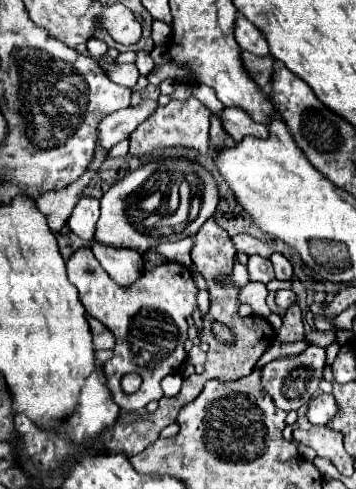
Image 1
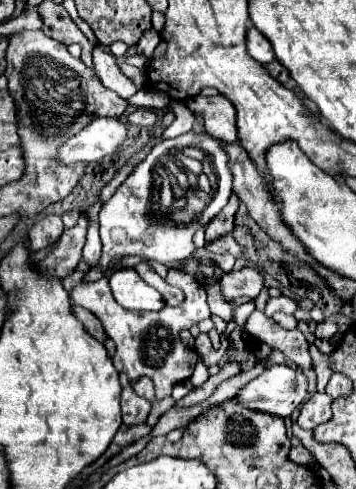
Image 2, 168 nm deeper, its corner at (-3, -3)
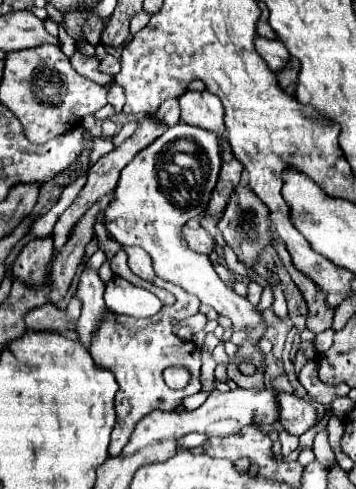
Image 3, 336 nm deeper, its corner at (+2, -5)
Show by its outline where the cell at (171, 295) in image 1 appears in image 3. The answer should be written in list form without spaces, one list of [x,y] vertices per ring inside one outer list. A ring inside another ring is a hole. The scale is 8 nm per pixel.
[[[124,246],[123,249],[128,255],[128,266],[140,278],[169,290],[171,294],[175,294],[177,302],[169,308],[163,308],[159,314],[151,316],[151,318],[131,318],[131,316],[121,316],[115,314],[111,310],[107,310],[105,320],[97,326],[97,336],[91,344],[91,358],[95,362],[95,366],[111,370],[119,390],[115,394],[115,414],[117,414],[117,428],[111,434],[111,444],[109,444],[109,456],[117,456],[121,454],[123,446],[129,442],[129,436],[135,428],[135,424],[149,412],[153,410],[165,410],[171,412],[177,406],[181,406],[185,396],[191,396],[195,392],[201,390],[199,384],[199,368],[201,368],[201,350],[193,344],[193,342],[185,342],[181,338],[177,338],[171,332],[171,320],[185,320],[193,314],[197,314],[199,310],[199,302],[193,294],[181,290],[177,284],[165,282],[156,274],[151,266],[152,259],[149,254],[139,247]],[[173,364],[183,364],[191,370],[193,378],[189,382],[189,388],[183,390],[171,390],[165,382],[163,382],[163,370],[167,366]]]

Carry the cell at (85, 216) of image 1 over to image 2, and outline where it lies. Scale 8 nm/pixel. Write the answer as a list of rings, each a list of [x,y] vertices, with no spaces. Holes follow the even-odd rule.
[[[88,220],[88,234],[86,234],[86,244],[84,244],[82,260],[88,262],[90,266],[96,266],[98,258],[100,258],[100,232],[98,232],[98,224]]]

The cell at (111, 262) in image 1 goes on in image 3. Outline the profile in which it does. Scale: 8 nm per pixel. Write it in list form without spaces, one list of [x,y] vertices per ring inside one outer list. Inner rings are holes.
[[[113,278],[105,288],[105,304],[115,314],[125,314],[133,318],[149,318],[155,316],[163,304],[149,290],[131,286],[123,278]]]

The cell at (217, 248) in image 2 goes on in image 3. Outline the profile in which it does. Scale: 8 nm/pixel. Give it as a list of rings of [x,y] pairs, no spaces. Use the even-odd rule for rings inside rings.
[[[185,226],[185,230],[181,230],[181,238],[185,238],[185,244],[193,252],[199,252],[199,254],[211,254],[213,252],[213,240],[203,228],[191,230],[189,226]]]

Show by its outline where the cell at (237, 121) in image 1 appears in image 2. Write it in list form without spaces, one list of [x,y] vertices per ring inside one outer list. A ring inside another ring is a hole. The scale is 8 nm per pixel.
[[[222,94],[210,98],[202,98],[202,96],[188,98],[186,106],[196,116],[204,116],[204,126],[210,136],[222,142],[238,142],[234,104],[230,104],[230,100],[226,100]]]

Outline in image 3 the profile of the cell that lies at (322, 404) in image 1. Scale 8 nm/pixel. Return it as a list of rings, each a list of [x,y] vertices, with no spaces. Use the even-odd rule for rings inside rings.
[[[281,392],[277,398],[279,408],[279,422],[285,432],[301,436],[315,424],[315,406],[309,400],[303,400],[295,394]]]

